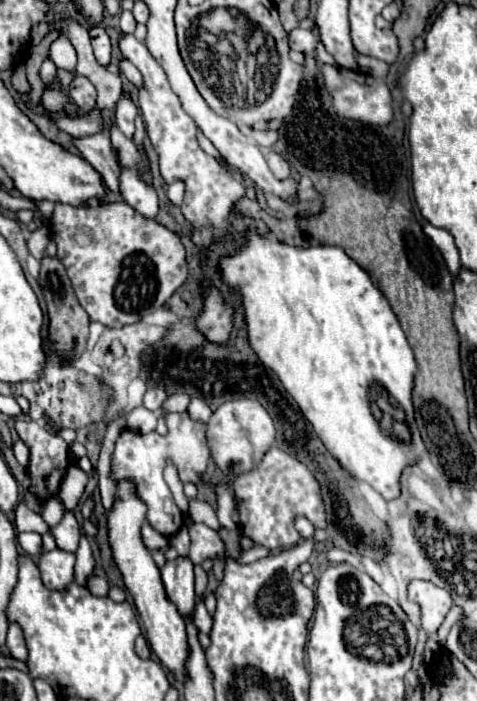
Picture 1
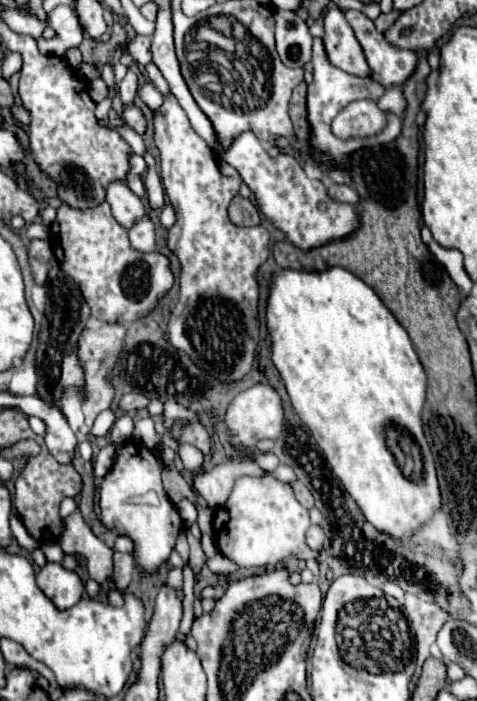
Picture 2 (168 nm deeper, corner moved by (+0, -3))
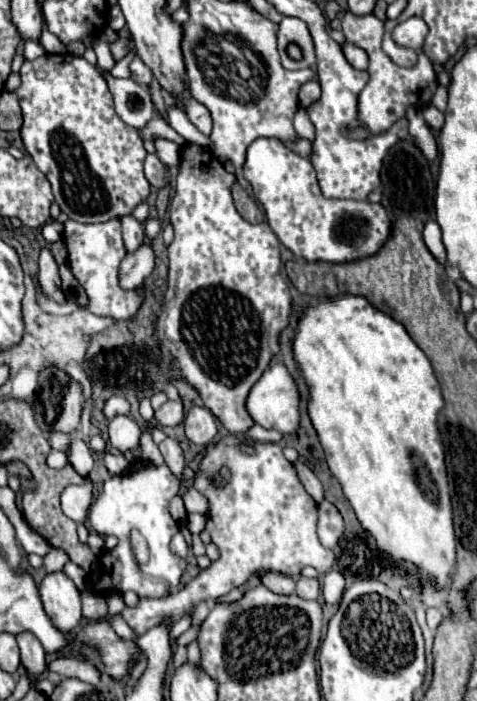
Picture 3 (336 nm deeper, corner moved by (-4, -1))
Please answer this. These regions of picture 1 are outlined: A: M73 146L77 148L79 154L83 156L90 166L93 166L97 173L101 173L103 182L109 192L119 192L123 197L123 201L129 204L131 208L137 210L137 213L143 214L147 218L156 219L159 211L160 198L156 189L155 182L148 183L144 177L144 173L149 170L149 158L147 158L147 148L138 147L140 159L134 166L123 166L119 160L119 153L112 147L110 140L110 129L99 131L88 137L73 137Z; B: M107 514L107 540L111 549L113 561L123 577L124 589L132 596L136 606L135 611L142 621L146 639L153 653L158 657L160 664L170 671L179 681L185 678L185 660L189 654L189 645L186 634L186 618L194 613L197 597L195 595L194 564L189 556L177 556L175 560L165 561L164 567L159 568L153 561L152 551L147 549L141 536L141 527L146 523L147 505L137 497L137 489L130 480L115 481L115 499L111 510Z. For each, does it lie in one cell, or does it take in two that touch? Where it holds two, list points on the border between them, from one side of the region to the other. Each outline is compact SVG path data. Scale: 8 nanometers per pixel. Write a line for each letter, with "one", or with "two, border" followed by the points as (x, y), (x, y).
A: two, border (113, 148), (111, 152), (118, 166), (118, 191)
B: two, border (160, 568), (164, 592), (185, 618)

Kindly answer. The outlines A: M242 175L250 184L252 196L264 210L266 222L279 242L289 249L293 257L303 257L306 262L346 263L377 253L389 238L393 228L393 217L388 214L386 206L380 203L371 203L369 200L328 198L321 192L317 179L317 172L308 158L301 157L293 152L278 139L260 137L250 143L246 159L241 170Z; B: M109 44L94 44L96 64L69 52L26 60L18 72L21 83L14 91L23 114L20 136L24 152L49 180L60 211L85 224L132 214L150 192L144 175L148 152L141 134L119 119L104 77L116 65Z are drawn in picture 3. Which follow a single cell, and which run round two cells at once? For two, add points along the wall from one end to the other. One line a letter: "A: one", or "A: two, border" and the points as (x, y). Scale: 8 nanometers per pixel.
A: one
B: one

